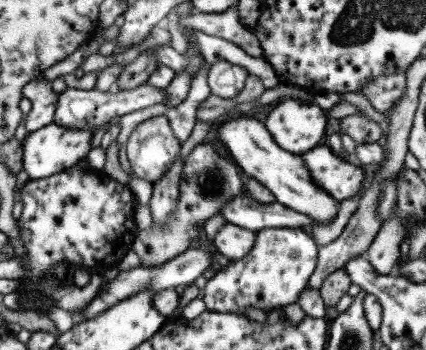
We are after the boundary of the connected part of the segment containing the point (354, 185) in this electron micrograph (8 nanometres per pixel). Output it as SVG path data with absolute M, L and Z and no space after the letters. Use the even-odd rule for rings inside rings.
M315 146L301 157L309 169L309 177L315 180L319 189L325 189L331 198L341 202L356 198L361 192L365 174L369 170L351 165L335 154L329 146Z

